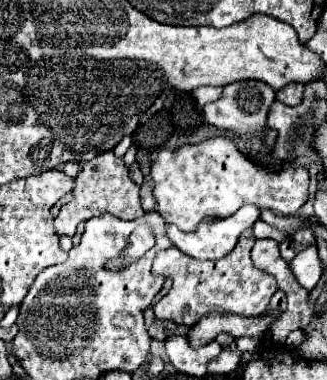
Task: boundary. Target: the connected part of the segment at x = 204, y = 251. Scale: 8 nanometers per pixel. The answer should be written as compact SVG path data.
M241 207L227 219L205 219L195 233L183 233L175 225L167 225L167 235L185 255L195 259L223 259L239 241L239 235L253 227L261 217L257 207Z

